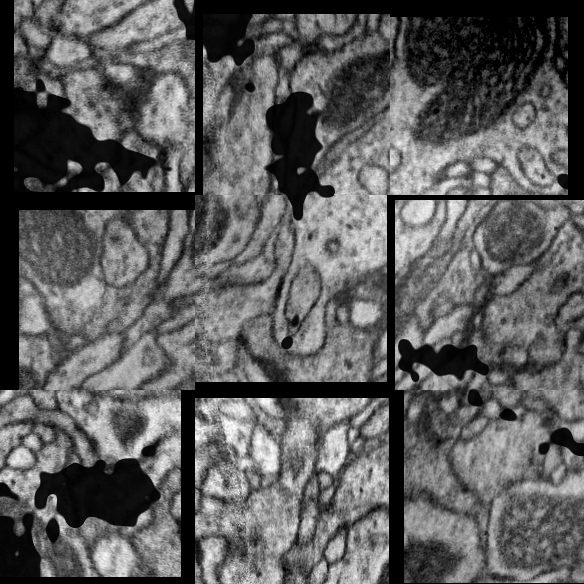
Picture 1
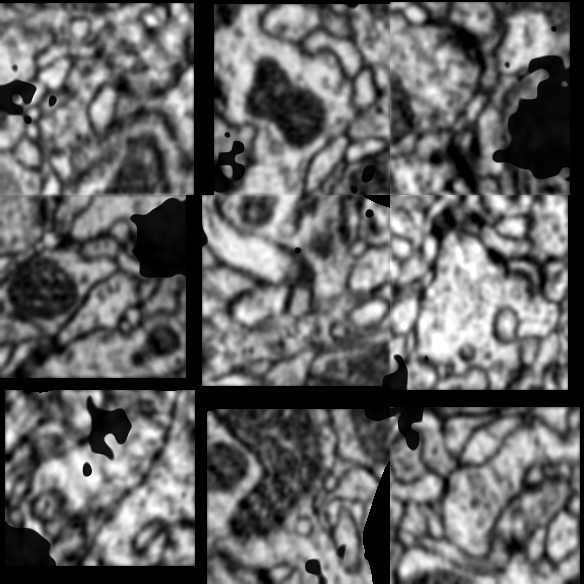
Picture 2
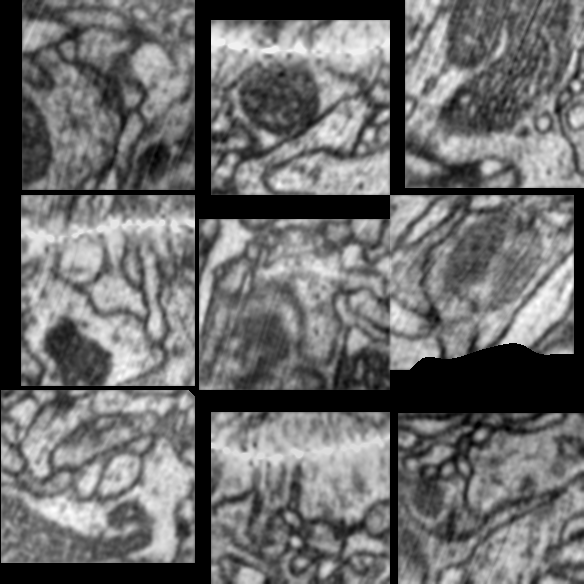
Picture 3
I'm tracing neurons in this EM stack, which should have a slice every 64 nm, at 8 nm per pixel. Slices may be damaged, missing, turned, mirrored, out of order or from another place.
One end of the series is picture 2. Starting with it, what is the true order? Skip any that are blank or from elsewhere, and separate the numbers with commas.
2, 3, 1

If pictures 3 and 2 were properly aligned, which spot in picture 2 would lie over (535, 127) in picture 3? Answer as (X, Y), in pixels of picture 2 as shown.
(301, 528)

